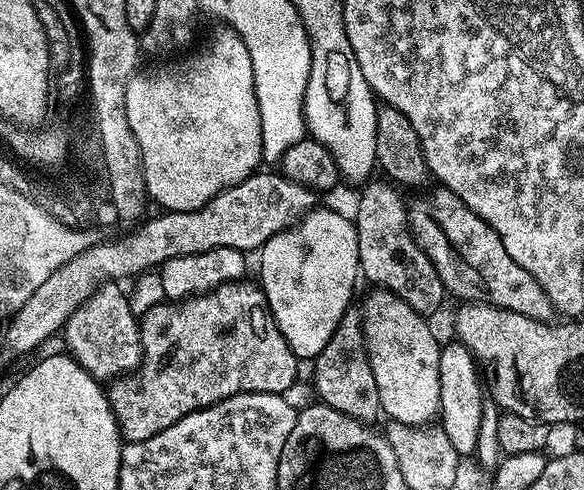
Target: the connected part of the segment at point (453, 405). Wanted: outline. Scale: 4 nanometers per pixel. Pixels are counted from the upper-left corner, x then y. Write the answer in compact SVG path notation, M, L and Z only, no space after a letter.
M454 339L451 345L443 344L439 351L439 375L440 375L440 427L444 435L448 435L448 443L456 447L459 458L466 459L477 451L477 440L479 438L481 409L484 402L484 381L480 376L480 366L473 355L464 347L462 342Z

